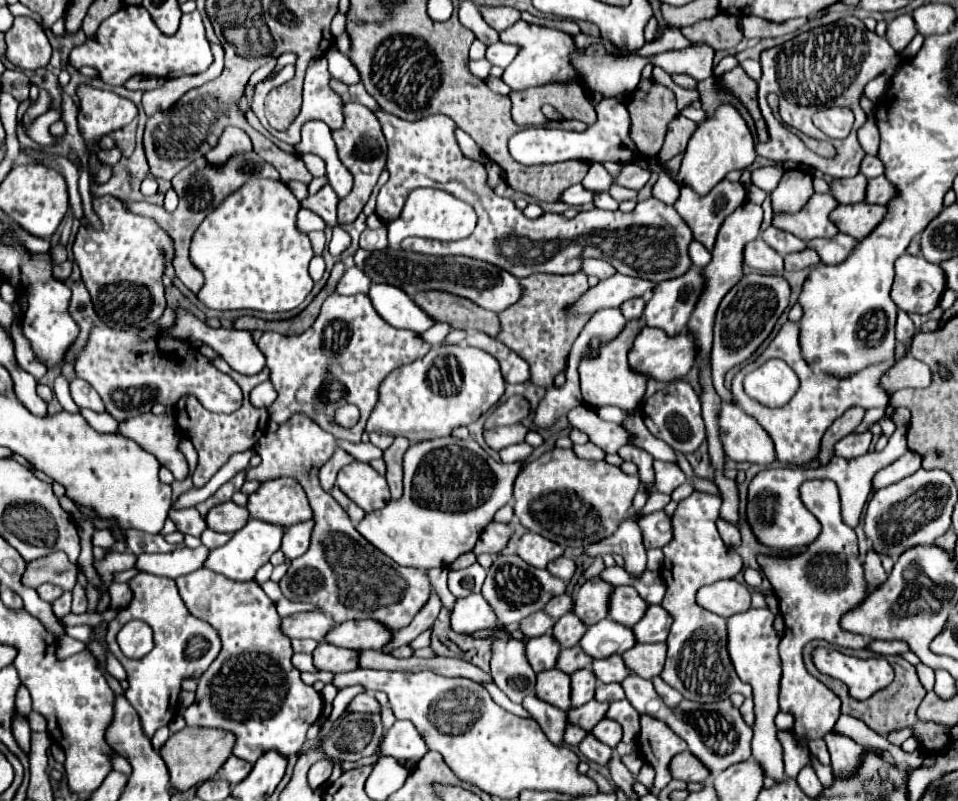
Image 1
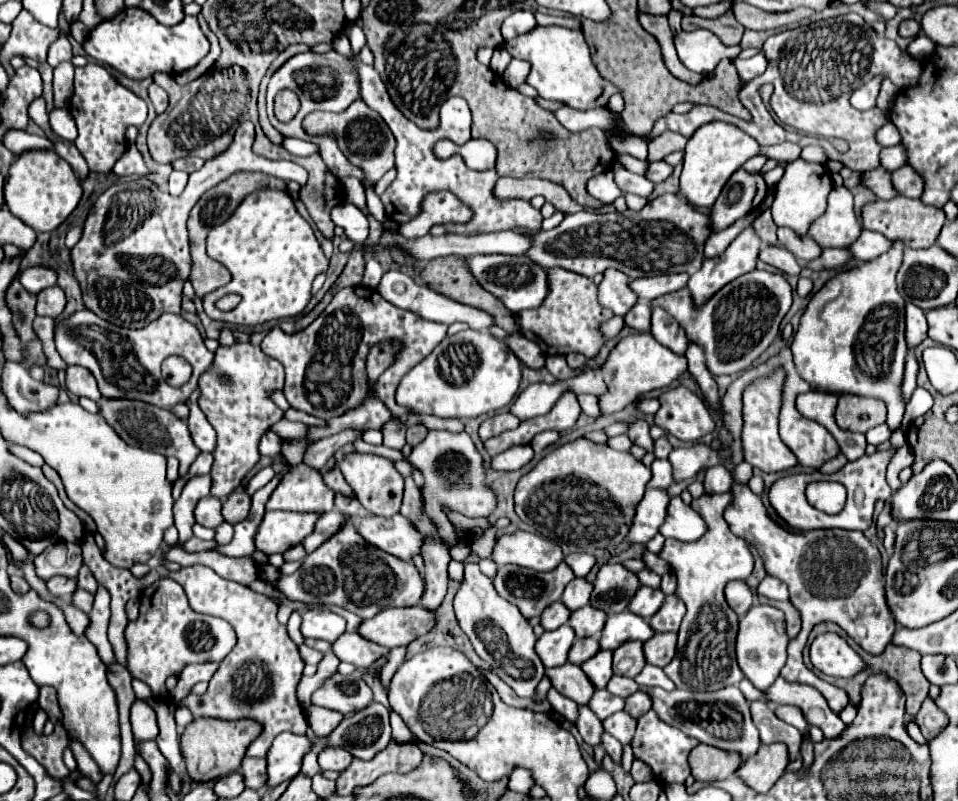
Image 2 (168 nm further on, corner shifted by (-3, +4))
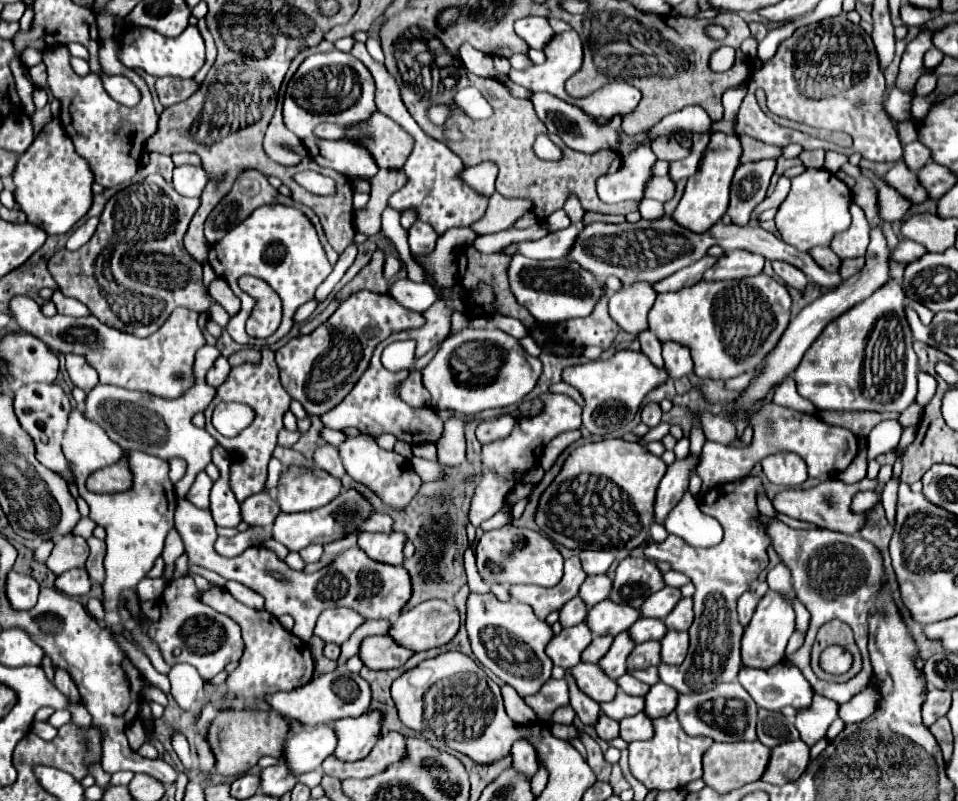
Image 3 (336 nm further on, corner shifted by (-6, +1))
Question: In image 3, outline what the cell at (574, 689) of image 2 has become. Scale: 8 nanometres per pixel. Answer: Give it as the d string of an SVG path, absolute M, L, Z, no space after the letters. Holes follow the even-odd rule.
M578 663L576 667L572 667L572 675L574 675L578 687L598 703L612 701L618 691L618 683L614 679L610 679L608 675L604 675L602 667L598 667L598 665Z

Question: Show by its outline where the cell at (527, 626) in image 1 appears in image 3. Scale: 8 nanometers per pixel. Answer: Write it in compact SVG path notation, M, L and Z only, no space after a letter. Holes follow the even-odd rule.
M580 597L570 599L562 609L560 609L560 623L562 627L574 627L582 623L588 617L588 607Z

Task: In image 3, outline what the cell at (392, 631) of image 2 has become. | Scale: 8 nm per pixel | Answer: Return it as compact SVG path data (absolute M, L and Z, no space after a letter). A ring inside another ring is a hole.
M430 599L430 601L420 603L412 611L402 613L396 621L392 621L390 635L402 647L408 647L412 651L428 651L432 647L442 647L448 641L452 641L456 637L458 629L460 629L460 613L458 613L456 605L448 603L444 599Z

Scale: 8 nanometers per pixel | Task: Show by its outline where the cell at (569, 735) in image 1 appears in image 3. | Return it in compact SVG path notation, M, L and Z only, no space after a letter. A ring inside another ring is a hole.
M548 679L536 695L524 697L526 705L534 709L540 723L544 723L544 713L552 713L558 707L568 705L568 685L566 679Z

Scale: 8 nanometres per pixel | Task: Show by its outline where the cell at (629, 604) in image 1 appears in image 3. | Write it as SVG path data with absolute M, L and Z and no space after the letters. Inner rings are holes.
M664 587L662 591L650 595L644 605L640 607L642 617L654 617L654 619L664 619L674 607L676 603L682 599L680 589L676 587Z

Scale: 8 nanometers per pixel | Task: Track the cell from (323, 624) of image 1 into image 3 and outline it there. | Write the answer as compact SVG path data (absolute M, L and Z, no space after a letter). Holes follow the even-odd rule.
M348 607L326 609L326 611L322 611L322 615L318 617L314 635L322 637L326 643L342 645L344 641L348 641L348 637L350 637L364 621L366 621L366 619L364 619L360 613L350 611Z

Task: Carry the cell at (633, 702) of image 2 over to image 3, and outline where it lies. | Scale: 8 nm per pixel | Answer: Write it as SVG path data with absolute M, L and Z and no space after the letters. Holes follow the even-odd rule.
M656 683L648 691L648 695L644 697L646 699L644 713L648 717L652 717L652 719L664 717L664 715L668 715L668 713L672 713L676 709L676 697L678 697L676 689L668 687L664 683Z

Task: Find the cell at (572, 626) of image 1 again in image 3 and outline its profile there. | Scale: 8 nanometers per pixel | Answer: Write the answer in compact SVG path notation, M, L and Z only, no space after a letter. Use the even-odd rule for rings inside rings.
M606 599L598 605L594 605L588 613L588 627L594 635L618 635L626 631L626 627L632 627L636 619L640 617L640 609L634 609L630 605L616 605L612 599Z

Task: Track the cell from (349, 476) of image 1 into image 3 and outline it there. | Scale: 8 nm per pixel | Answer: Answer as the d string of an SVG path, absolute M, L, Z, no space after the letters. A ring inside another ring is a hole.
M356 435L356 437L346 437L340 443L340 457L344 463L344 469L350 477L354 477L356 481L368 485L370 489L374 489L388 505L392 507L404 507L410 503L410 499L418 493L422 479L414 473L414 469L410 467L408 459L404 459L402 455L398 455L396 451L386 451L376 443L376 437L372 435Z

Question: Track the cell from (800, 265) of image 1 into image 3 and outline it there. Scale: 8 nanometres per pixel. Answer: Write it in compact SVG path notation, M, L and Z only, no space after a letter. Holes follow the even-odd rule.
M864 257L844 259L844 261L842 261L842 267L840 267L840 275L842 275L842 279L848 279L848 277L856 275L862 267L864 267Z

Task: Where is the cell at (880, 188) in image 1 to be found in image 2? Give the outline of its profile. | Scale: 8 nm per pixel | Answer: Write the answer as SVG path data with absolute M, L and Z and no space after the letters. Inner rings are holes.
M911 166L893 170L891 176L893 176L893 188L897 188L897 192L901 196L909 196L909 198L919 198L921 196L923 180Z

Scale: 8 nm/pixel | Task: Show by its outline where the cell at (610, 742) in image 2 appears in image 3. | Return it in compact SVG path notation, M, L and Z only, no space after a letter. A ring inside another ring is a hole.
M600 715L600 719L596 721L596 733L604 739L604 741L610 741L614 737L618 737L618 731L620 731L620 723L616 719L608 719L608 715Z

